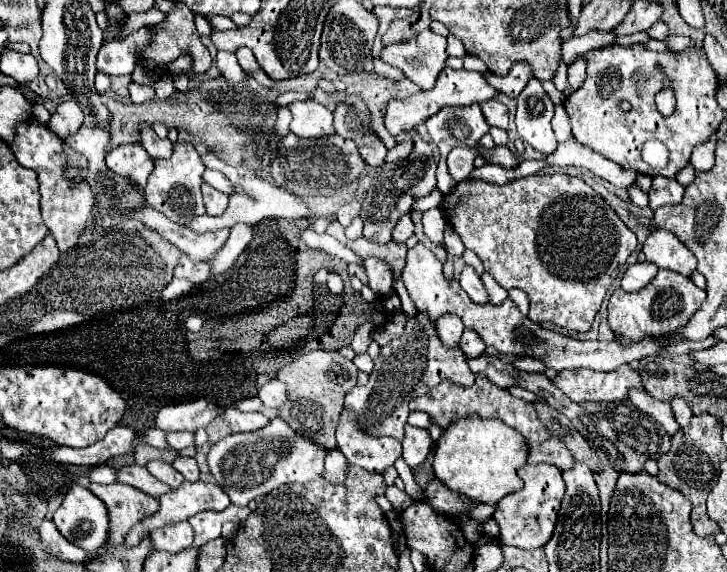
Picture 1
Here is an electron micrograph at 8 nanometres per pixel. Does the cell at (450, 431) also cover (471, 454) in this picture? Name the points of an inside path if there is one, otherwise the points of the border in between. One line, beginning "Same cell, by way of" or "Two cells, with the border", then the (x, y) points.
Same cell, by way of (457, 445)

